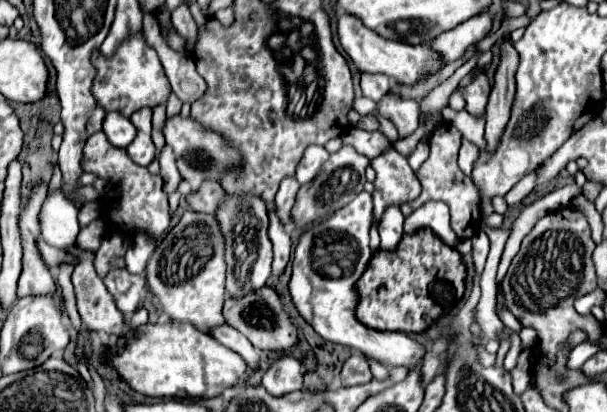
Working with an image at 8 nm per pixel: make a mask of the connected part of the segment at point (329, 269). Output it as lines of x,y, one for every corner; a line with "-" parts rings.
360,192
348,206
340,208
338,214
332,214
330,218
314,224
312,228
308,228
302,236
300,242
296,246
296,258
292,264
292,280
290,280
290,294
292,294
292,302
296,304
298,312
302,314
302,318
328,342
336,342
336,344
344,344
350,346
358,352
362,352
366,358
372,358
384,366
392,366
392,368
408,368
408,370
416,370
424,358
424,346
404,334
396,334
394,332
382,332
382,330
374,330
364,326
362,322
356,320
354,310
356,310
356,302
358,302
358,294
354,290
356,280
362,276
362,272
366,270
368,260
372,258
372,250
368,246
370,230
372,224
372,196
368,192

